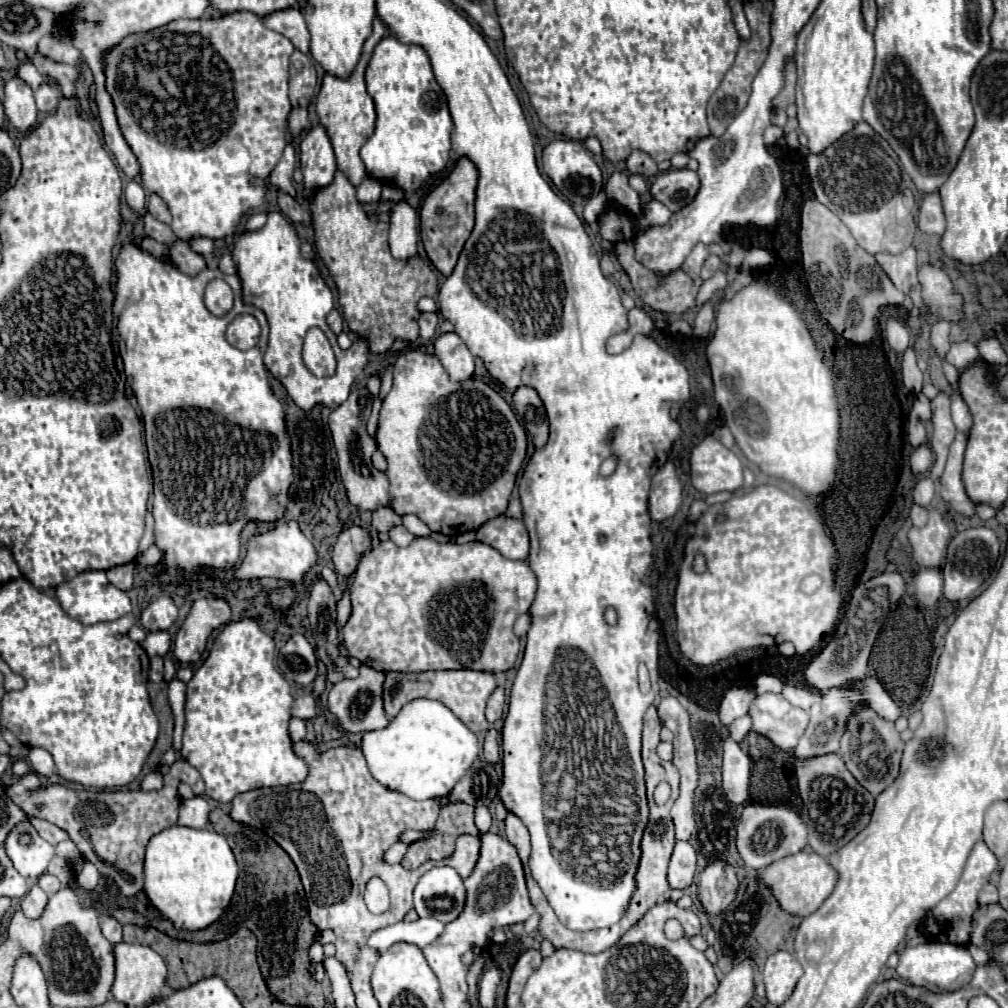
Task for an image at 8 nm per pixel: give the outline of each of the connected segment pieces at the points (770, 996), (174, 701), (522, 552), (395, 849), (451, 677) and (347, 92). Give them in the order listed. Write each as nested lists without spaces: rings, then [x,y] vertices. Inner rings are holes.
[[[776,951],[766,959],[762,969],[766,999],[772,1005],[782,1005],[792,995],[800,977],[802,977],[802,967],[796,961],[796,957],[790,955],[788,951]]]
[[[172,679],[170,689],[168,689],[168,701],[174,713],[174,751],[178,753],[182,749],[182,729],[184,729],[184,693],[186,685],[180,679]]]
[[[500,515],[490,519],[476,531],[476,539],[496,547],[508,559],[526,559],[530,551],[528,531],[522,519]]]
[[[394,843],[384,855],[382,855],[382,861],[384,863],[400,863],[402,857],[406,853],[406,845],[404,843]]]
[[[460,669],[460,671],[422,671],[422,673],[386,673],[384,681],[384,711],[386,717],[392,719],[400,707],[410,703],[412,699],[426,697],[426,699],[438,699],[446,707],[454,711],[454,715],[474,733],[488,731],[488,721],[484,717],[484,707],[492,691],[496,689],[496,675],[488,671],[472,671],[472,669]]]
[[[376,15],[374,17],[374,23],[372,23],[372,35],[364,41],[362,57],[360,57],[356,69],[352,71],[352,75],[348,79],[340,79],[340,77],[334,77],[330,73],[326,73],[324,79],[322,79],[322,89],[320,89],[318,99],[316,99],[316,115],[320,119],[320,125],[326,129],[328,137],[330,137],[330,143],[334,147],[338,171],[342,171],[350,179],[352,185],[358,185],[368,175],[366,173],[366,167],[364,167],[364,163],[362,163],[362,159],[358,155],[358,151],[366,143],[366,139],[368,139],[366,135],[368,133],[374,133],[374,121],[376,121],[374,101],[368,95],[366,83],[364,83],[364,71],[366,71],[366,65],[370,61],[370,55],[372,55],[374,47],[386,35],[388,35],[388,27]]]

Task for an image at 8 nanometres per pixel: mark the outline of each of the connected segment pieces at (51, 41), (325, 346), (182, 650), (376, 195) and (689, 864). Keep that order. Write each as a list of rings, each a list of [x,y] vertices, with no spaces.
[[[46,35],[44,39],[40,39],[38,51],[56,63],[68,63],[68,65],[82,63],[82,53],[70,41],[68,43],[58,41],[54,35]]]
[[[312,327],[306,333],[302,359],[304,359],[304,365],[316,377],[326,377],[326,375],[332,375],[336,371],[336,359],[334,359],[332,347],[330,347],[326,335],[318,327]]]
[[[196,599],[174,639],[174,657],[180,663],[200,661],[214,629],[228,623],[230,605],[224,599]]]
[[[364,179],[358,187],[356,187],[356,191],[358,191],[358,201],[362,201],[362,203],[374,203],[374,201],[378,201],[380,199],[380,193],[382,193],[382,185],[378,183],[378,181],[374,181],[374,179]]]
[[[676,841],[668,867],[668,883],[674,889],[690,887],[696,873],[696,851],[688,841]]]

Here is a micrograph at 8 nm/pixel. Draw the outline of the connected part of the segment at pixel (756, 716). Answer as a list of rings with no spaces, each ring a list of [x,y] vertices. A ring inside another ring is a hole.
[[[780,693],[756,695],[748,715],[752,729],[768,737],[782,751],[794,751],[808,725],[808,713],[788,703]]]

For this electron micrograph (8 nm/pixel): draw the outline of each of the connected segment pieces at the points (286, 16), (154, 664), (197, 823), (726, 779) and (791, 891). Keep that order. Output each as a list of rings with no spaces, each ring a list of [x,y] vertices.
[[[282,9],[282,11],[274,11],[266,17],[262,17],[262,23],[272,29],[282,33],[284,37],[288,37],[296,49],[300,49],[302,53],[308,53],[310,47],[310,33],[304,21],[304,15],[296,9]]]
[[[154,657],[154,659],[150,659],[150,679],[152,681],[160,681],[162,679],[162,673],[164,673],[164,661],[162,661],[162,657]]]
[[[192,797],[180,803],[178,825],[204,829],[208,825],[208,813],[210,813],[210,803],[204,797]]]
[[[732,739],[724,741],[722,787],[732,803],[744,803],[750,787],[750,757]]]
[[[800,851],[796,855],[784,857],[772,865],[768,865],[766,869],[758,871],[756,879],[764,879],[764,885],[772,891],[772,895],[778,901],[782,911],[786,911],[794,917],[808,917],[832,893],[832,887],[836,885],[836,871],[832,871],[830,863],[824,857],[820,857],[816,853]]]

